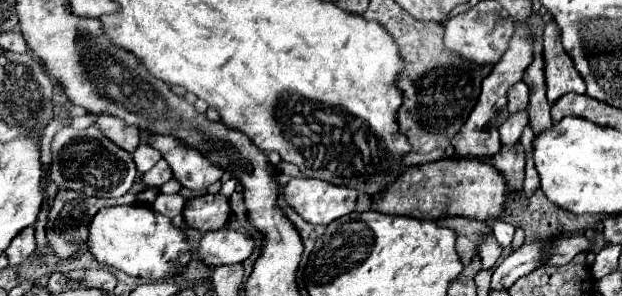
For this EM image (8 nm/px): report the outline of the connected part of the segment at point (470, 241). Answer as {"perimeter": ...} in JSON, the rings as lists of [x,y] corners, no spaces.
{"perimeter":[[[449,217],[441,225],[451,227],[457,233],[457,255],[463,265],[471,263],[479,255],[483,269],[489,269],[497,263],[503,253],[503,247],[497,243],[493,229],[485,221],[473,221],[467,217]]]}

